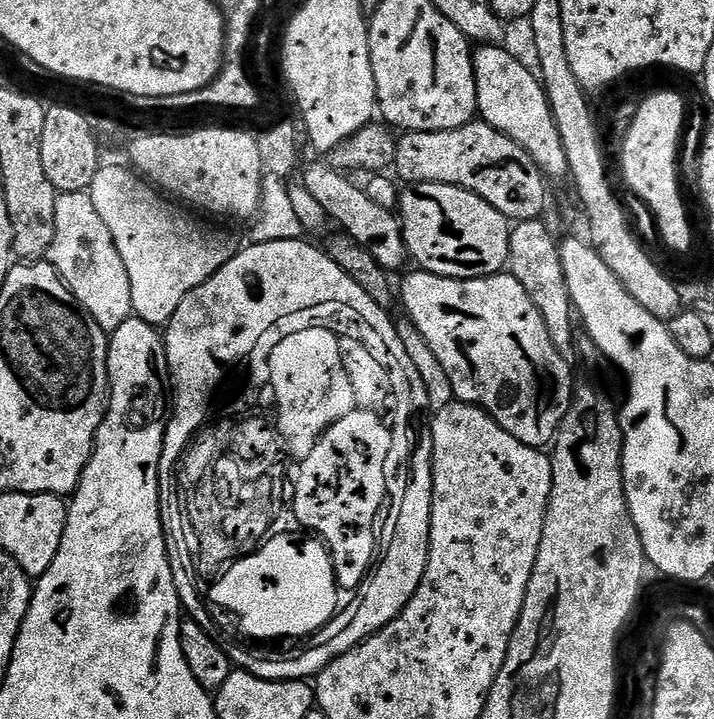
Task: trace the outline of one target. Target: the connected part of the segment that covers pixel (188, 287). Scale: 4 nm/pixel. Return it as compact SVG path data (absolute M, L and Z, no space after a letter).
M105 163L94 175L90 195L118 246L118 254L122 254L122 262L126 262L135 319L153 326L167 325L182 298L202 286L234 255L226 233L199 224L182 209L167 204L165 197L131 167Z

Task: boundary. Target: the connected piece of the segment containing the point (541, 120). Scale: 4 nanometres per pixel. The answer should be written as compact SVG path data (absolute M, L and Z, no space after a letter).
M482 44L472 53L472 65L474 66L474 82L476 83L476 111L479 119L488 124L494 130L506 134L522 150L534 158L534 162L539 166L545 177L569 175L568 159L562 138L558 134L558 126L554 122L552 108L548 105L548 96L544 92L544 85L540 83L539 75L532 72L516 56L511 56L500 44Z

